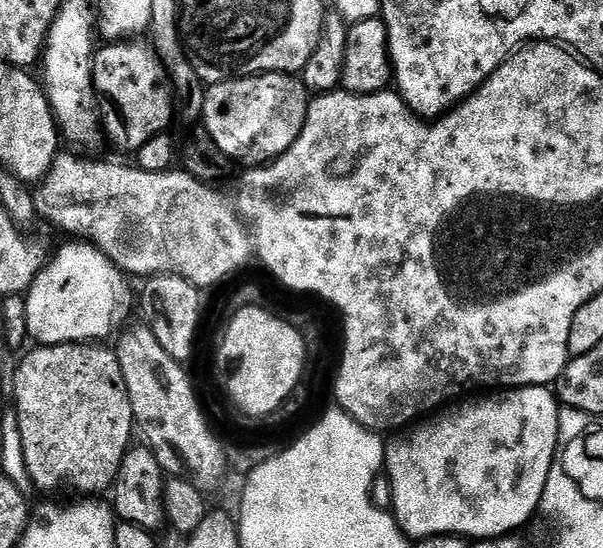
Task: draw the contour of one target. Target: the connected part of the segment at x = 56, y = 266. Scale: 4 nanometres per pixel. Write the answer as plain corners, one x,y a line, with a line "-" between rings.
74,239
71,245
66,245
54,258
47,260
42,266
42,270
38,272
38,278
30,284
30,288
26,290
24,296
26,299
26,310
28,311
28,331
30,337
37,342
38,345
73,345
75,343
102,343
107,339
106,336
114,329
114,324
118,321
118,308
122,305
122,277
123,270
119,269
97,245
87,243
82,239

